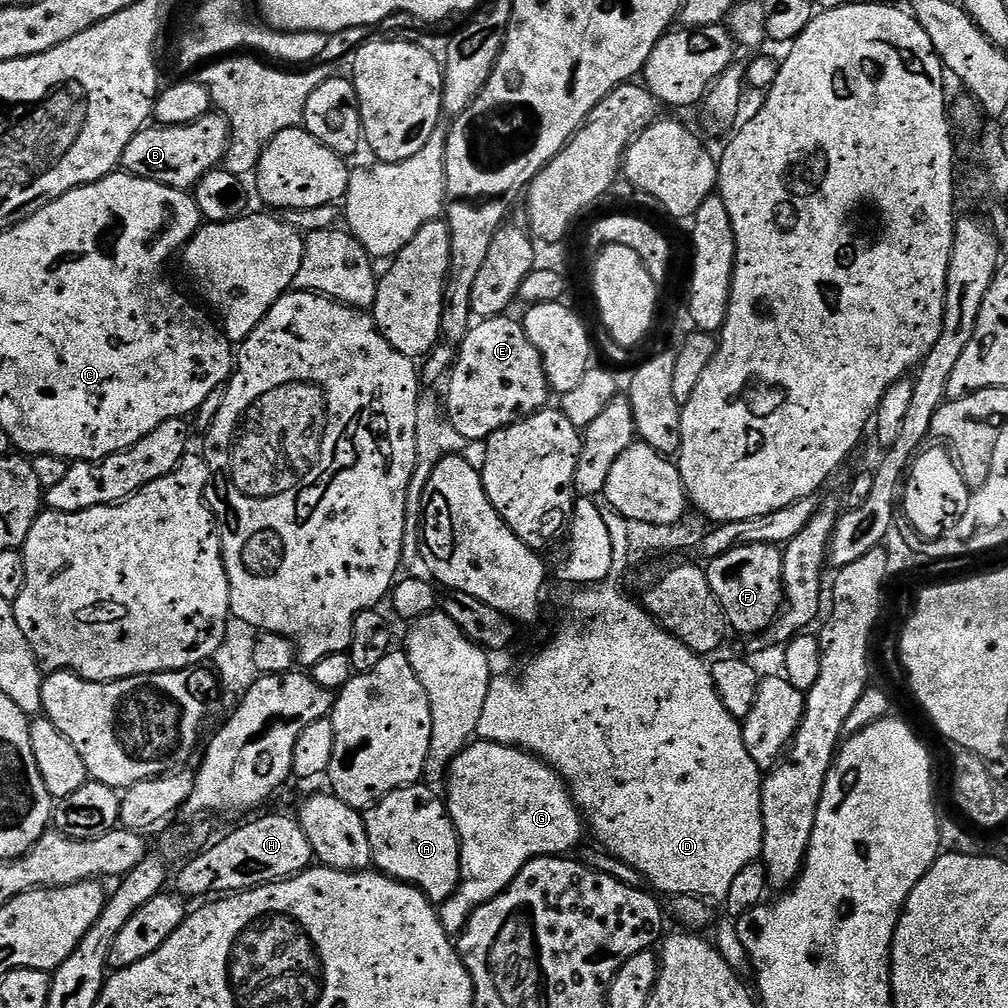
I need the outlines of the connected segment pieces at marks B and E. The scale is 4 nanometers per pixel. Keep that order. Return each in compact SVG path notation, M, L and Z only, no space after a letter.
M209 114L189 124L145 126L134 138L120 159L123 171L129 176L146 178L181 190L195 189L207 172L221 167L228 152L230 125L223 114Z
M503 314L481 319L469 327L468 333L458 345L455 353L455 363L447 377L448 400L446 398L447 420L454 426L454 430L462 434L469 442L487 441L498 430L508 428L519 420L533 416L535 412L543 412L549 407L550 387L548 374L544 369L542 358L538 350L530 342L523 323L519 319L511 320L511 315Z

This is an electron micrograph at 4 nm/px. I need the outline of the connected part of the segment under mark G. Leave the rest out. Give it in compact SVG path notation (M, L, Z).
M469 746L452 759L447 777L446 803L451 818L460 836L460 885L455 894L439 905L438 911L444 931L456 938L468 925L472 911L481 908L498 894L502 894L514 882L514 878L530 861L539 856L564 856L576 848L586 836L586 821L568 786L560 773L540 757L522 748L503 746Z

